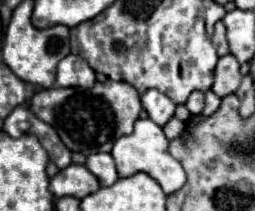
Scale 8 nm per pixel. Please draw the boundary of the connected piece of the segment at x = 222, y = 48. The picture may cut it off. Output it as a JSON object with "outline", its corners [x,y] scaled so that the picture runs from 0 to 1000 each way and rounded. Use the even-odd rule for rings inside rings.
{"outline":[[[867,100],[843,118],[835,213],[843,213],[843,232],[851,232],[851,261],[859,261],[859,270],[898,261],[898,204],[890,204],[890,185],[882,185],[882,128],[875,128],[875,109],[867,109]]]}

